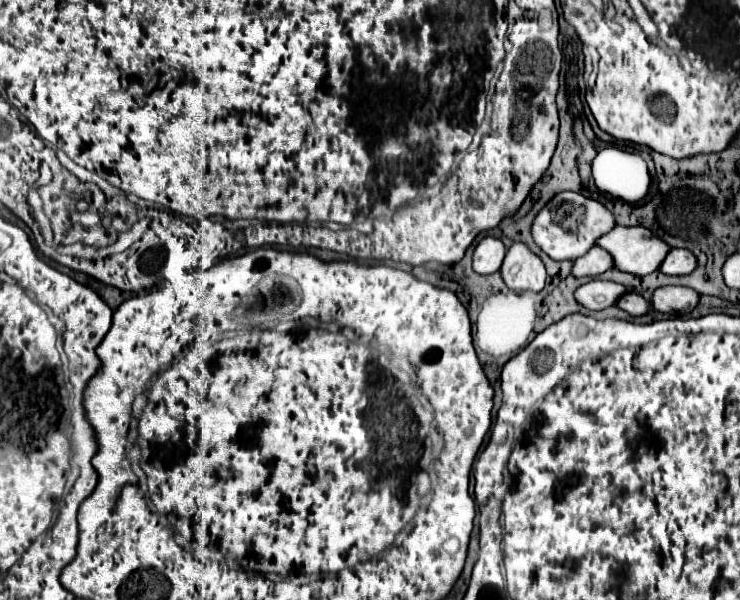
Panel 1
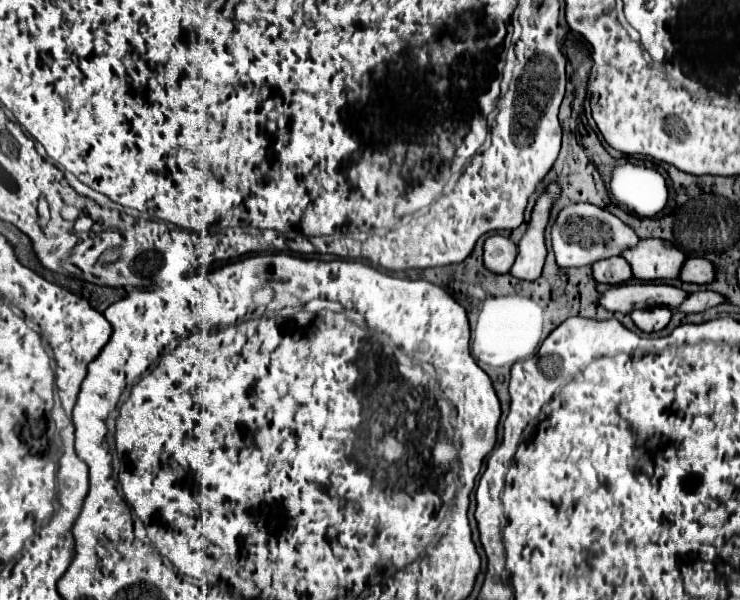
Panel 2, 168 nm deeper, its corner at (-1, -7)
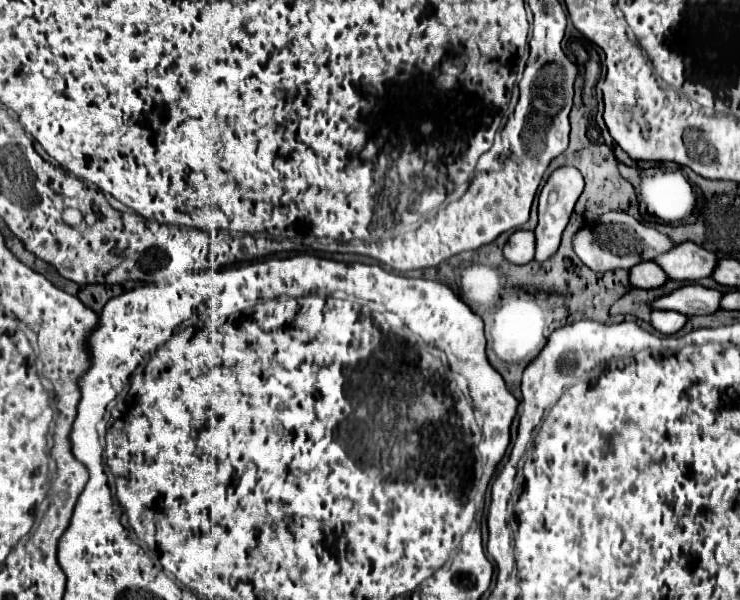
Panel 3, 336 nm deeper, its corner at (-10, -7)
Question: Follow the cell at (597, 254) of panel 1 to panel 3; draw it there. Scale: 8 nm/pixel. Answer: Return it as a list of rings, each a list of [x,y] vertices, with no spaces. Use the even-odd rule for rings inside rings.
[[[655,262],[637,264],[637,268],[629,270],[629,274],[631,274],[631,284],[635,288],[645,288],[645,290],[659,288],[669,280],[669,276],[663,272],[663,268]]]

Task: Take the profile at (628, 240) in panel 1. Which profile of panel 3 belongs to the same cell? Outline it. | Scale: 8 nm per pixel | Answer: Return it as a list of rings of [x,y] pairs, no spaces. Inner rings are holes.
[[[683,242],[675,246],[671,252],[659,256],[659,260],[655,262],[663,266],[671,280],[695,282],[711,276],[711,272],[717,266],[717,256],[695,242]]]

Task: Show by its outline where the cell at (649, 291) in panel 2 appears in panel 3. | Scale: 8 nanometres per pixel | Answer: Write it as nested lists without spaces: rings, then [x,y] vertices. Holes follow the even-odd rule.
[[[699,284],[683,286],[653,302],[655,310],[675,310],[685,316],[707,316],[721,308],[721,292],[703,288]]]

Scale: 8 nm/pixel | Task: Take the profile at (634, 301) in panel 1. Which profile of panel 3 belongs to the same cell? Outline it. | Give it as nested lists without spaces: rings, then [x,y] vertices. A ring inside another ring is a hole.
[[[653,310],[653,314],[651,314],[651,324],[661,334],[677,334],[687,324],[687,320],[689,318],[685,314],[679,314],[679,312]]]

